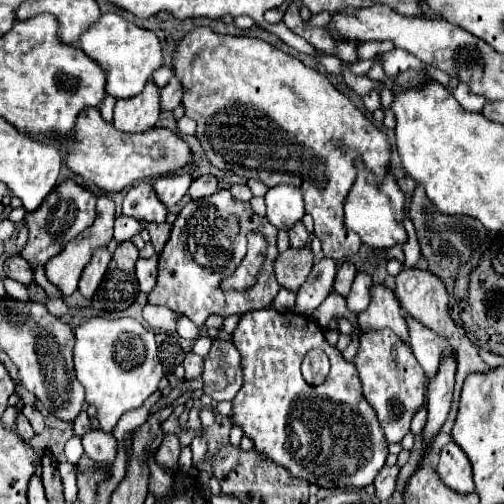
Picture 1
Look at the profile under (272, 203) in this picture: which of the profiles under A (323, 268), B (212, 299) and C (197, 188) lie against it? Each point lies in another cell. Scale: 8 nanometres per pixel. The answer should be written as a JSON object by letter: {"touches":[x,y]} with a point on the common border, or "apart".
{"A":"apart","B":{"touches":[271,224]},"C":"apart"}

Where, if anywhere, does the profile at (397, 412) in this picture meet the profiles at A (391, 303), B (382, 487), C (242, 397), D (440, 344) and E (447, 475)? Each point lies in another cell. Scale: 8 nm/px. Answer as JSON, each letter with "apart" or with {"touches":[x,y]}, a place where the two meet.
{"A":{"touches":[389,329]},"B":"apart","C":{"touches":[368,403]},"D":{"touches":[418,361]},"E":"apart"}

